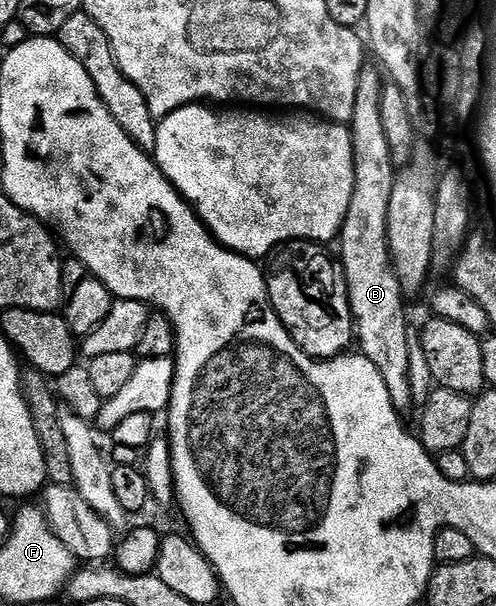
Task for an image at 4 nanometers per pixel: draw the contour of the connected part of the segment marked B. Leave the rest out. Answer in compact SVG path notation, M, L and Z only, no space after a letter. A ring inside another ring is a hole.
M365 67L360 72L360 86L350 122L354 147L354 195L350 199L350 211L346 211L344 228L340 230L338 238L339 260L342 262L344 281L348 285L348 302L352 308L354 337L359 352L370 359L370 363L378 367L382 379L386 379L386 391L390 391L396 412L407 415L414 407L410 344L407 342L410 320L404 314L406 295L400 290L398 275L392 269L392 255L388 250L390 195L394 191L398 167L392 161L386 127L382 123L385 82L380 81L381 74L377 73L372 67Z

